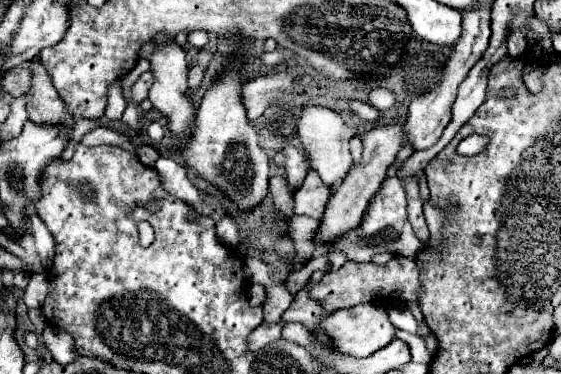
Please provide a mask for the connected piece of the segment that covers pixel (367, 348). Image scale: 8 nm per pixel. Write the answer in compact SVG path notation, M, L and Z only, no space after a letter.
M367 302L367 304L353 306L353 308L343 308L343 310L331 312L329 316L323 318L323 322L319 324L319 330L325 332L325 336L331 340L331 346L339 354L365 358L365 356L373 354L375 350L387 346L391 342L391 338L395 338L397 328L387 320L387 312L383 306Z

